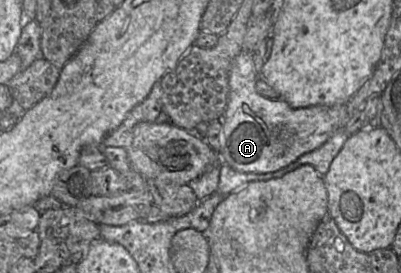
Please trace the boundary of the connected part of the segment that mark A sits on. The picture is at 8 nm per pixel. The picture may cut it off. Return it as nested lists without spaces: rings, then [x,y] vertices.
[[[242,50],[233,60],[229,74],[227,106],[222,117],[222,162],[245,173],[270,173],[293,163],[300,156],[321,147],[337,130],[343,130],[350,120],[347,104],[315,105],[293,108],[284,100],[272,100],[259,95],[255,89],[257,76],[252,52]]]

